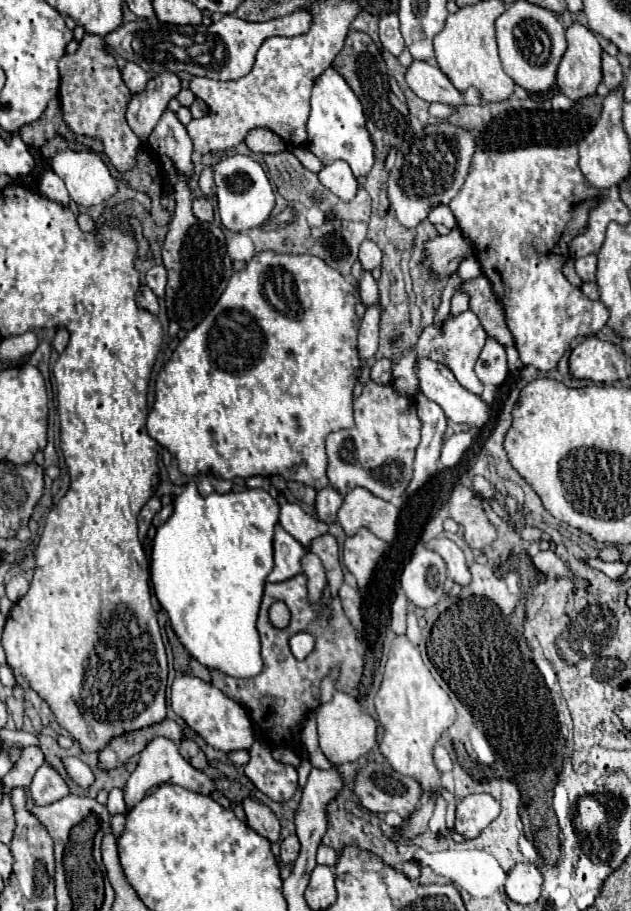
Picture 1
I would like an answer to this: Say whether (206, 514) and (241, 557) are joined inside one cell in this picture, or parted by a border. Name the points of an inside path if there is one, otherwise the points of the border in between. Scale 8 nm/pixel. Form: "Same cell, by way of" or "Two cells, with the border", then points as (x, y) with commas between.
Same cell, by way of (220, 533), (236, 554)

